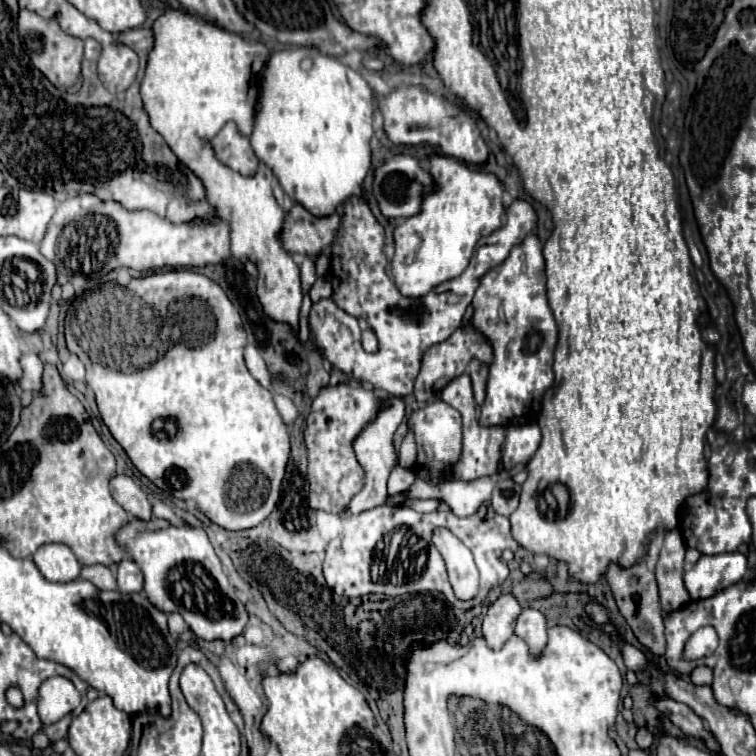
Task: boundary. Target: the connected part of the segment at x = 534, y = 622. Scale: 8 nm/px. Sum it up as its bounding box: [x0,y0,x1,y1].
[515,608,547,654]

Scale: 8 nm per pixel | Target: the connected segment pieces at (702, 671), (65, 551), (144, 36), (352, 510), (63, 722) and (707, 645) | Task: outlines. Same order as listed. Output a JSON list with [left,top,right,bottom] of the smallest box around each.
[[691,666,713,686],[33,544,81,582],[121,28,153,62],[345,396,407,514],[47,706,81,742],[685,626,717,660]]

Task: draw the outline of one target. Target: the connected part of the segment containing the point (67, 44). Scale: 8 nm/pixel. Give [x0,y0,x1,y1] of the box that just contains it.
[17,10,83,88]

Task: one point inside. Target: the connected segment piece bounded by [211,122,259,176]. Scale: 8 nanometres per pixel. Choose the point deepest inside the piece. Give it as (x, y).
(232, 148)

